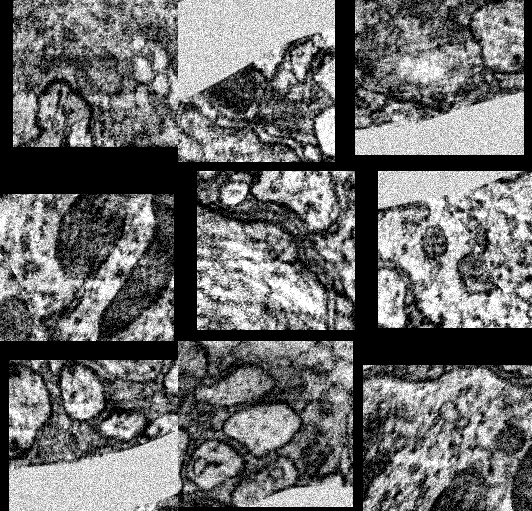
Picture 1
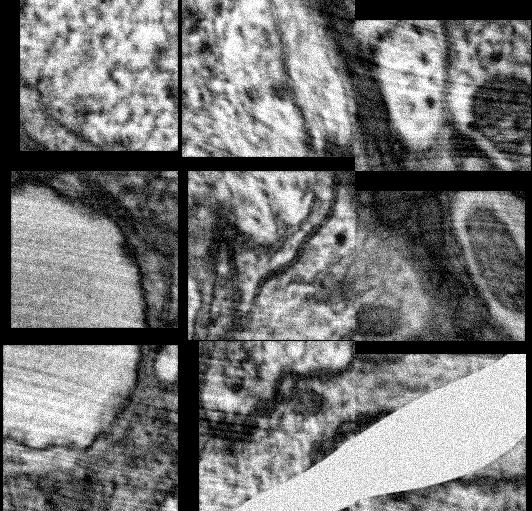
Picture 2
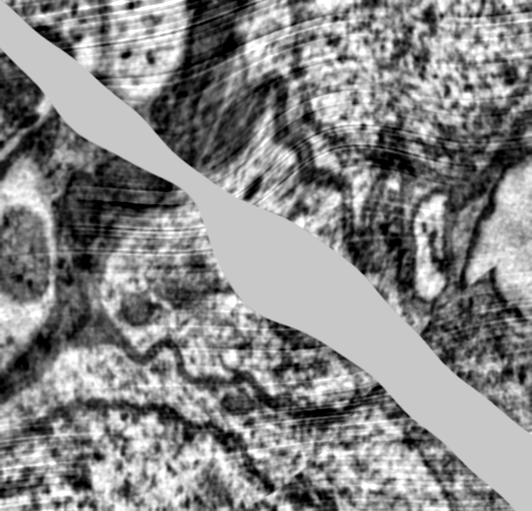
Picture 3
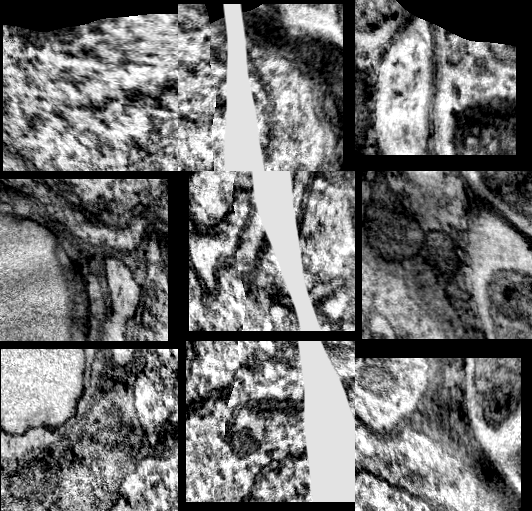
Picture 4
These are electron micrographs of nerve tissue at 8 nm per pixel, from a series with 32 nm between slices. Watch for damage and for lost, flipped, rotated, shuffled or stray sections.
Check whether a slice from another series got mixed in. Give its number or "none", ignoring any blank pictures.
1

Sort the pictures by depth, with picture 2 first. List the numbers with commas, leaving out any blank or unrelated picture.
2, 3, 4

